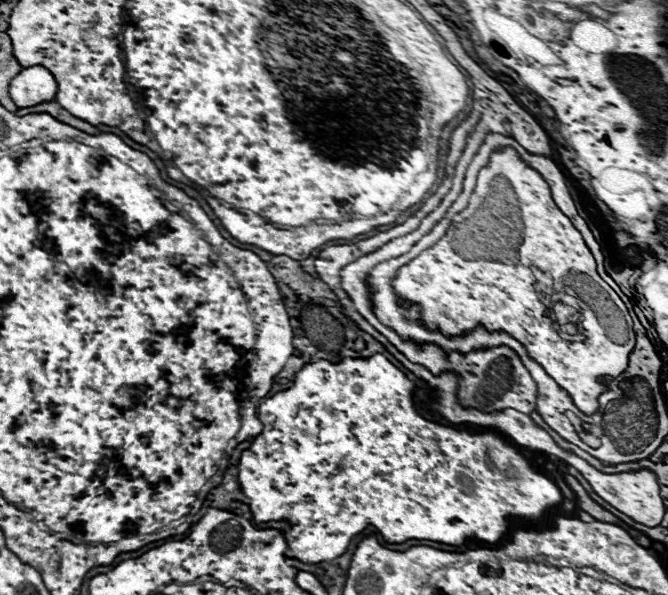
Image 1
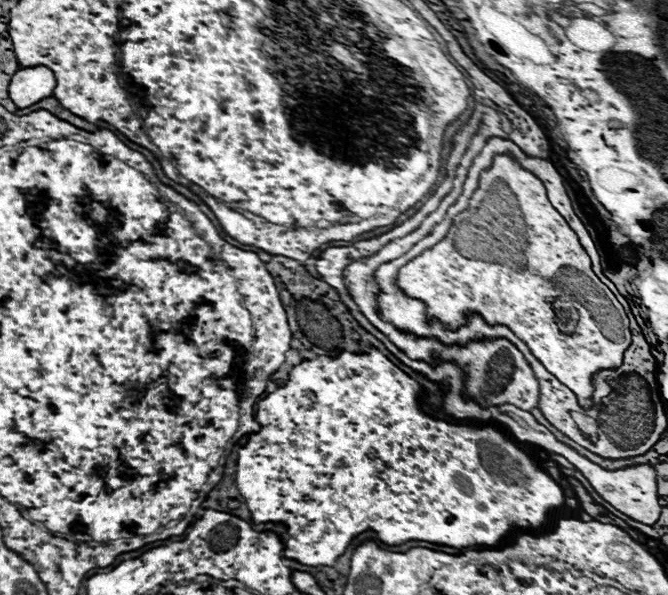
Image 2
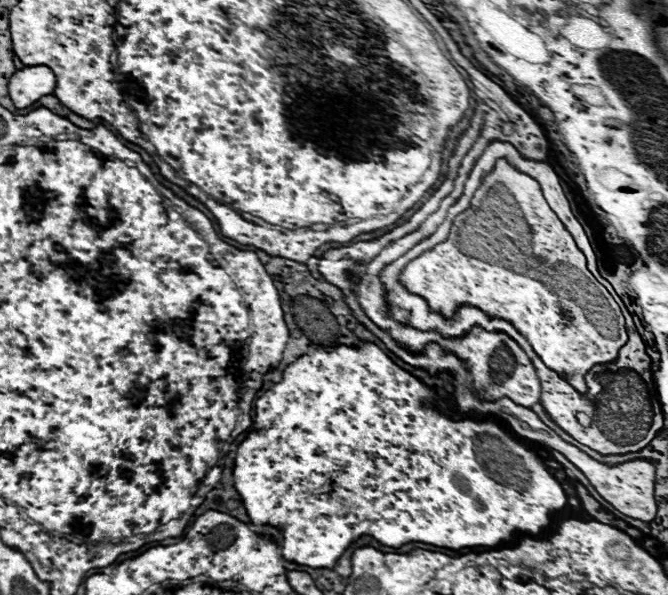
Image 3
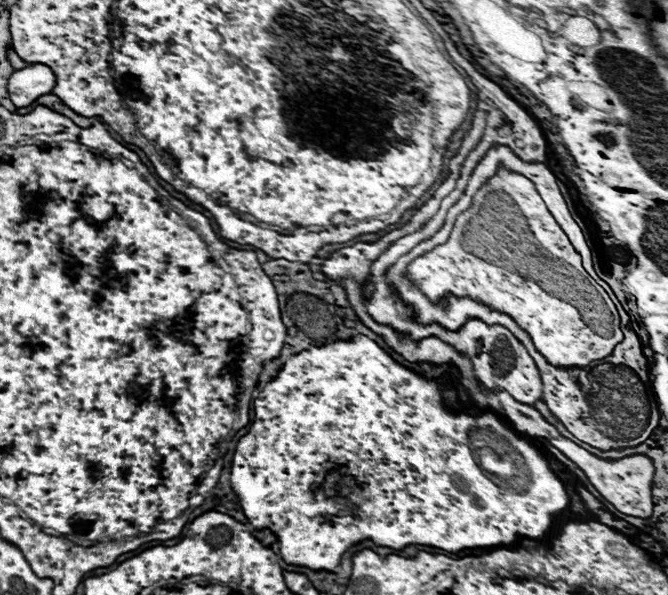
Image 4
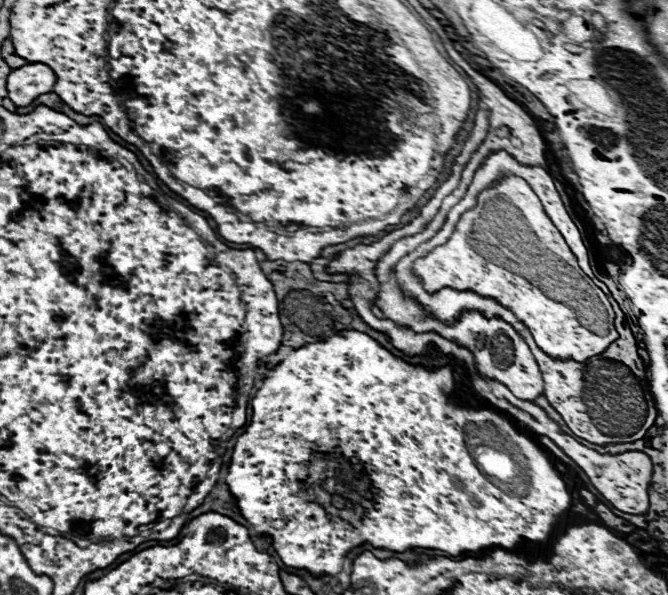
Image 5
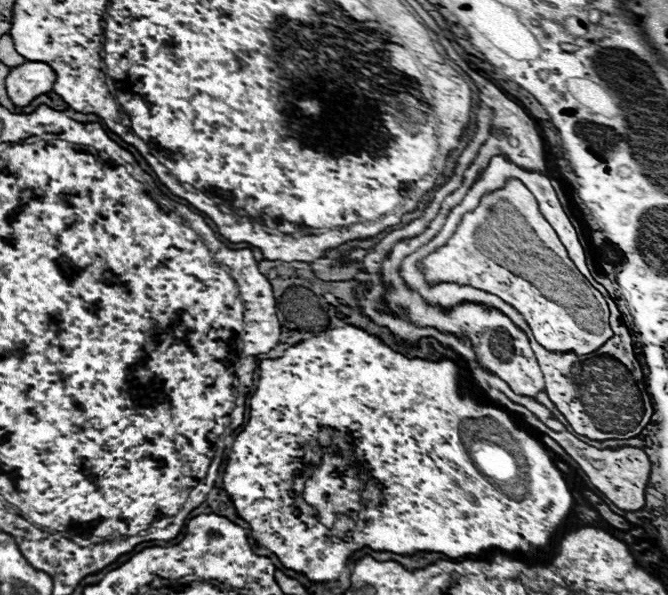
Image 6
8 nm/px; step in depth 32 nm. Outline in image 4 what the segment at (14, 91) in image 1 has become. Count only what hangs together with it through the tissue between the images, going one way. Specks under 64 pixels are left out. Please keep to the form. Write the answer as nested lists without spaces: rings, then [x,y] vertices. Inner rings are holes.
[[[28,64],[8,78],[8,96],[16,108],[30,106],[36,98],[54,90],[54,72],[44,64]]]

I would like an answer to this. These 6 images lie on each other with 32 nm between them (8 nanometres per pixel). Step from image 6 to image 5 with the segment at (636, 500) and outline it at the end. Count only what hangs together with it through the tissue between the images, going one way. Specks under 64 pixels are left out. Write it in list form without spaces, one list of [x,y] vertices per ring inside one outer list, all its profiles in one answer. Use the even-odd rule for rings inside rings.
[[[518,424],[518,426],[522,430],[526,430],[526,432],[530,432],[530,434],[536,434],[536,436],[544,434],[544,436],[552,438],[554,444],[560,446],[586,472],[586,476],[590,478],[592,486],[608,502],[612,502],[618,510],[628,512],[628,514],[644,514],[644,512],[648,512],[648,486],[650,486],[650,476],[652,476],[652,460],[644,452],[630,450],[630,452],[622,452],[622,454],[600,454],[600,452],[580,444],[574,436],[550,432],[542,424]]]

